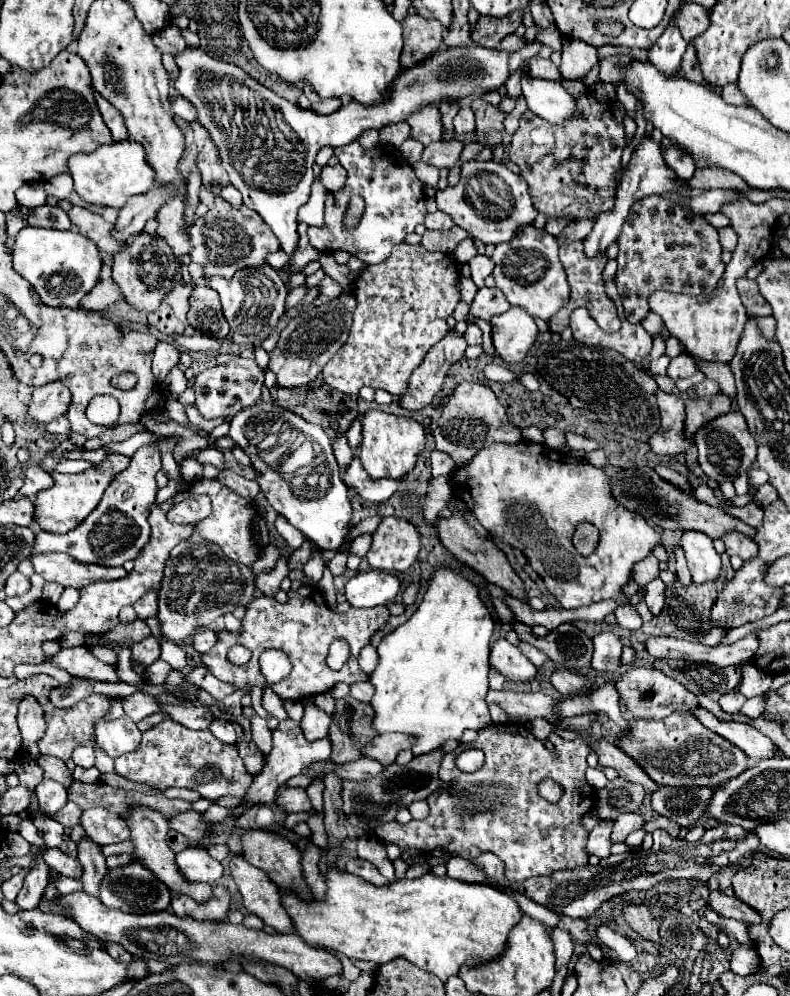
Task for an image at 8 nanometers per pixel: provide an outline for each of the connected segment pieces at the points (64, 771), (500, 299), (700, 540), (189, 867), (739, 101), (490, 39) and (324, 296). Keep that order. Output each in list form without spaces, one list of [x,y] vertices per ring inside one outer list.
[[[40,756],[38,764],[44,770],[44,778],[50,778],[54,782],[62,782],[62,786],[70,784],[72,774],[68,772],[68,768],[66,768],[66,764],[62,760],[58,760],[54,756]]]
[[[480,288],[470,312],[468,312],[468,324],[474,324],[478,318],[482,320],[490,320],[496,314],[502,314],[510,308],[510,302],[506,300],[506,296],[502,296],[502,292],[498,292],[498,288]]]
[[[684,532],[682,542],[680,542],[686,560],[688,560],[688,568],[692,574],[692,580],[696,584],[704,584],[704,582],[712,582],[718,578],[720,574],[720,554],[714,550],[712,540],[702,534],[702,532]]]
[[[188,846],[182,852],[178,852],[176,864],[178,864],[180,872],[186,876],[186,880],[194,880],[194,882],[216,884],[216,880],[224,872],[222,864],[218,860],[214,860],[208,854],[208,850],[202,846]]]
[[[726,84],[726,86],[722,86],[722,98],[724,98],[728,104],[732,104],[732,106],[744,106],[744,104],[748,104],[748,100],[742,96],[742,92],[738,90],[736,84]]]
[[[522,10],[510,12],[508,16],[502,16],[502,18],[480,16],[476,28],[472,30],[472,42],[482,44],[486,48],[498,48],[498,42],[506,34],[512,34],[522,24],[522,18],[524,18]]]
[[[326,274],[324,277],[324,280],[318,285],[318,288],[322,294],[320,294],[320,298],[316,300],[316,304],[320,306],[322,302],[326,302],[326,300],[332,300],[332,298],[336,298],[338,294],[342,293],[342,288],[341,286],[332,280],[330,276]]]

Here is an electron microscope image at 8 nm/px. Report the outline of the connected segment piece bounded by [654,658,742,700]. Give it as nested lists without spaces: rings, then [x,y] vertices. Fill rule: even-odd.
[[[660,658],[654,662],[654,668],[678,680],[680,684],[686,684],[690,692],[704,694],[712,700],[720,700],[720,696],[732,692],[742,682],[742,670],[738,666],[718,668],[714,664],[694,664],[686,660]]]

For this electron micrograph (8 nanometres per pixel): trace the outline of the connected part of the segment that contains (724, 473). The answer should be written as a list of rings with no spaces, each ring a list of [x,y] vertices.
[[[738,410],[720,414],[714,420],[706,422],[700,430],[696,430],[694,444],[696,444],[696,450],[698,450],[700,468],[704,470],[704,474],[708,478],[712,478],[716,482],[734,480],[740,474],[744,474],[756,462],[756,448],[758,448],[758,444],[756,444],[754,436],[750,434],[744,416]]]

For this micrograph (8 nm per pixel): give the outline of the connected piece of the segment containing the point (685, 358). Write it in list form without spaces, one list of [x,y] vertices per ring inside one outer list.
[[[680,354],[680,356],[676,356],[676,358],[670,362],[670,366],[668,366],[668,376],[676,382],[676,380],[682,380],[682,378],[694,376],[696,370],[698,370],[698,368],[696,368],[696,362],[692,360],[692,356]]]

